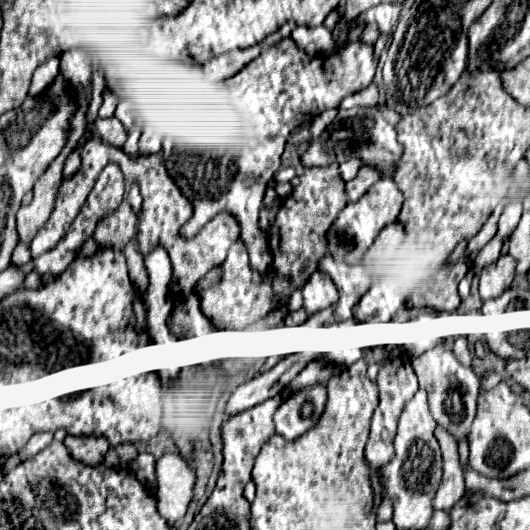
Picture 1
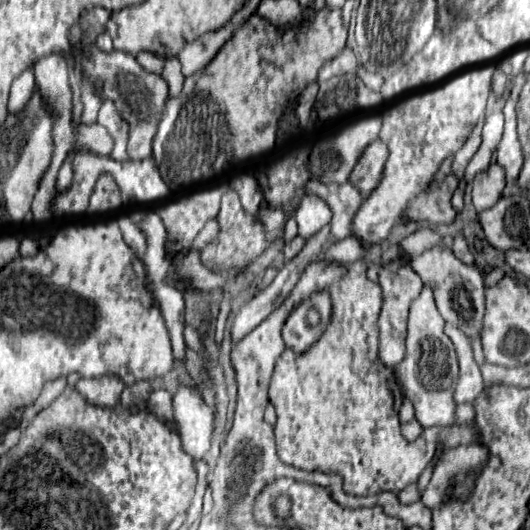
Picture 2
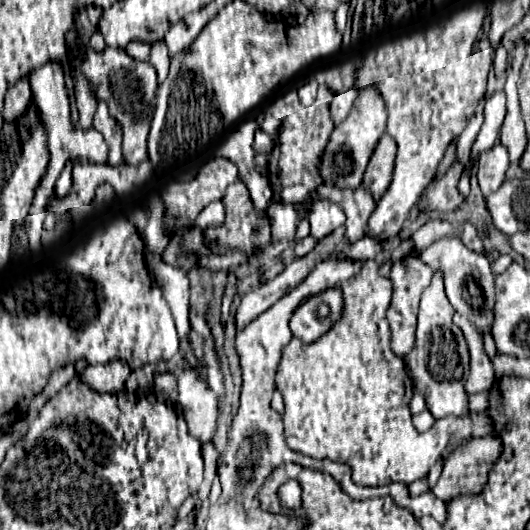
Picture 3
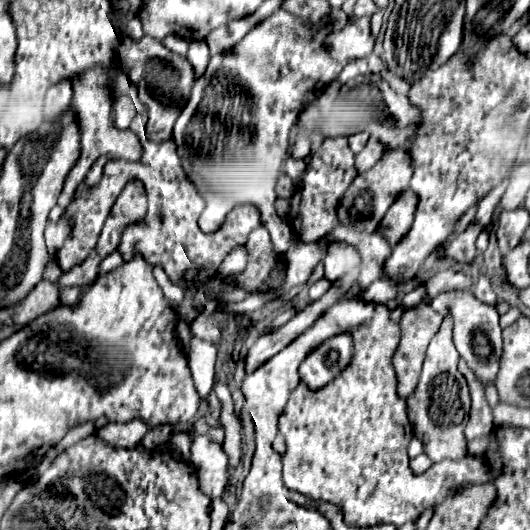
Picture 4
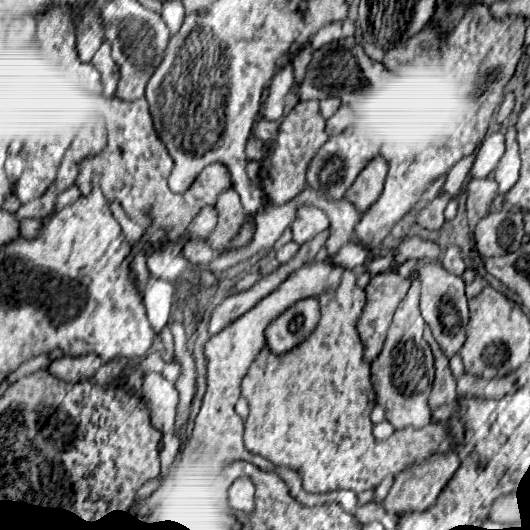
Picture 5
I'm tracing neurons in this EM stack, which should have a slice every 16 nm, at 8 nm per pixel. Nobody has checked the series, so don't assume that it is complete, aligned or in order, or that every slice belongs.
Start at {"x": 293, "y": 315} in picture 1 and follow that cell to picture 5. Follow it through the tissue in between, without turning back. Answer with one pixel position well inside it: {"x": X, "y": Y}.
{"x": 286, "y": 253}

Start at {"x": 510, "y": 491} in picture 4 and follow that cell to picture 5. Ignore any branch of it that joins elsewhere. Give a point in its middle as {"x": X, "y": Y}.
{"x": 512, "y": 449}

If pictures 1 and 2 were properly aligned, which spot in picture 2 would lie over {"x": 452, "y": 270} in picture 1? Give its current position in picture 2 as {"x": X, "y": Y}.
{"x": 443, "y": 184}

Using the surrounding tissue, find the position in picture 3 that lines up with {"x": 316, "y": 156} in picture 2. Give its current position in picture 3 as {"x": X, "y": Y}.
{"x": 329, "y": 161}

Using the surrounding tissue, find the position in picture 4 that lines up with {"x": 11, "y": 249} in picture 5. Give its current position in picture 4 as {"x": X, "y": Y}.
{"x": 54, "y": 317}

